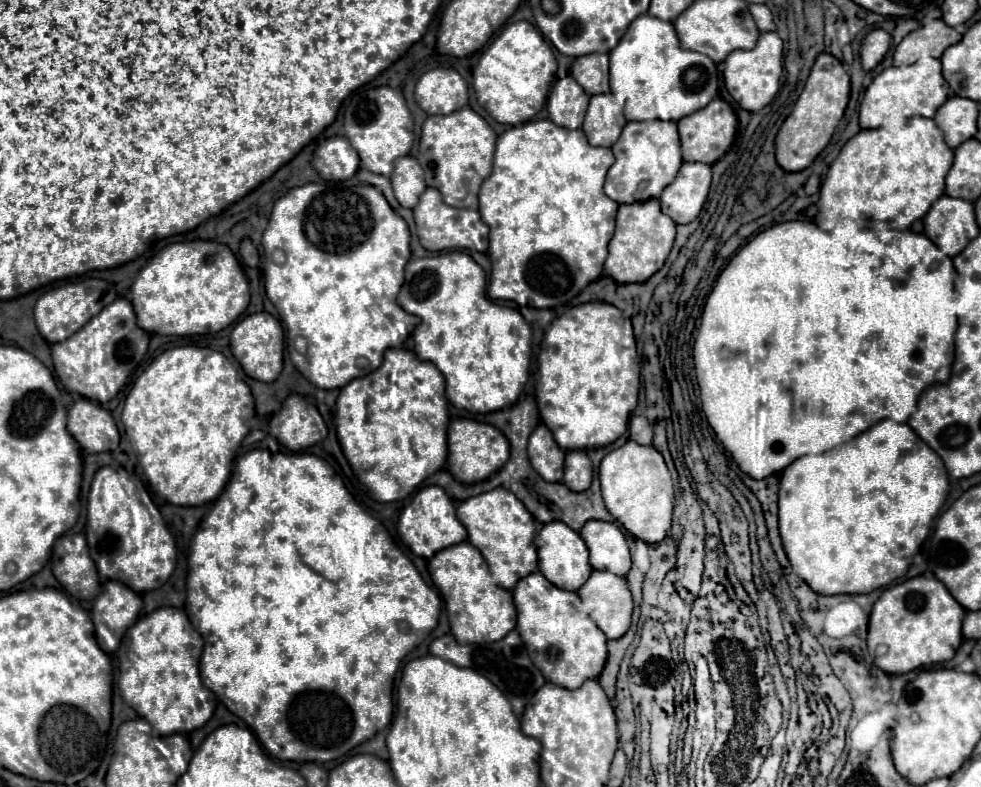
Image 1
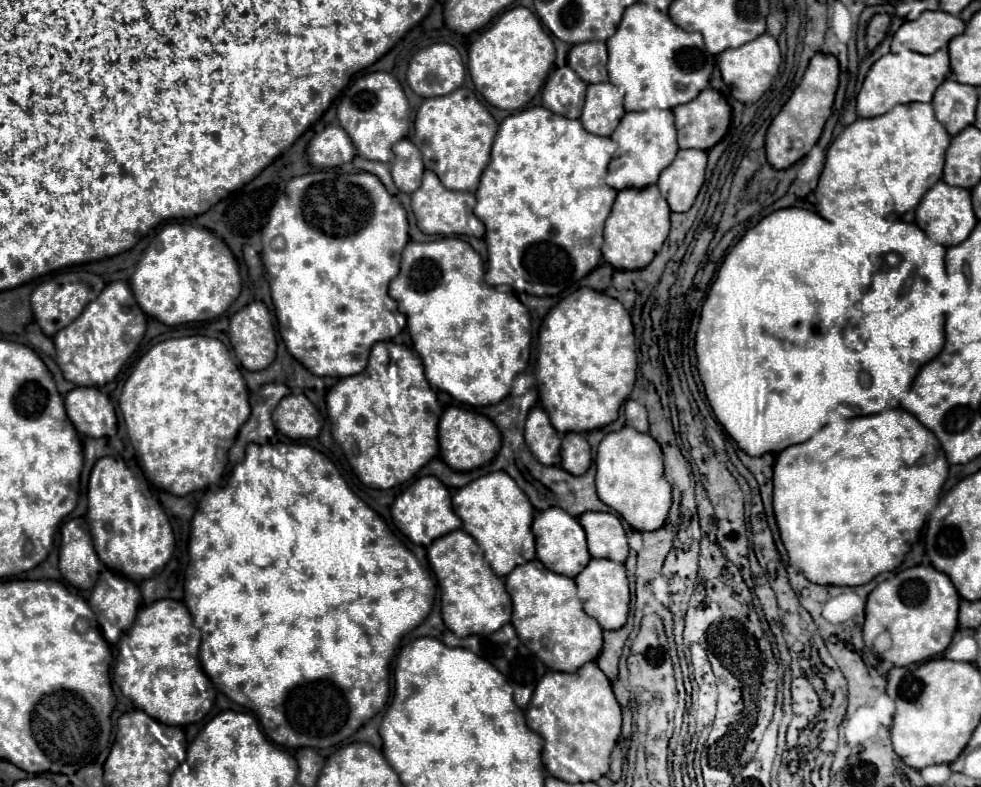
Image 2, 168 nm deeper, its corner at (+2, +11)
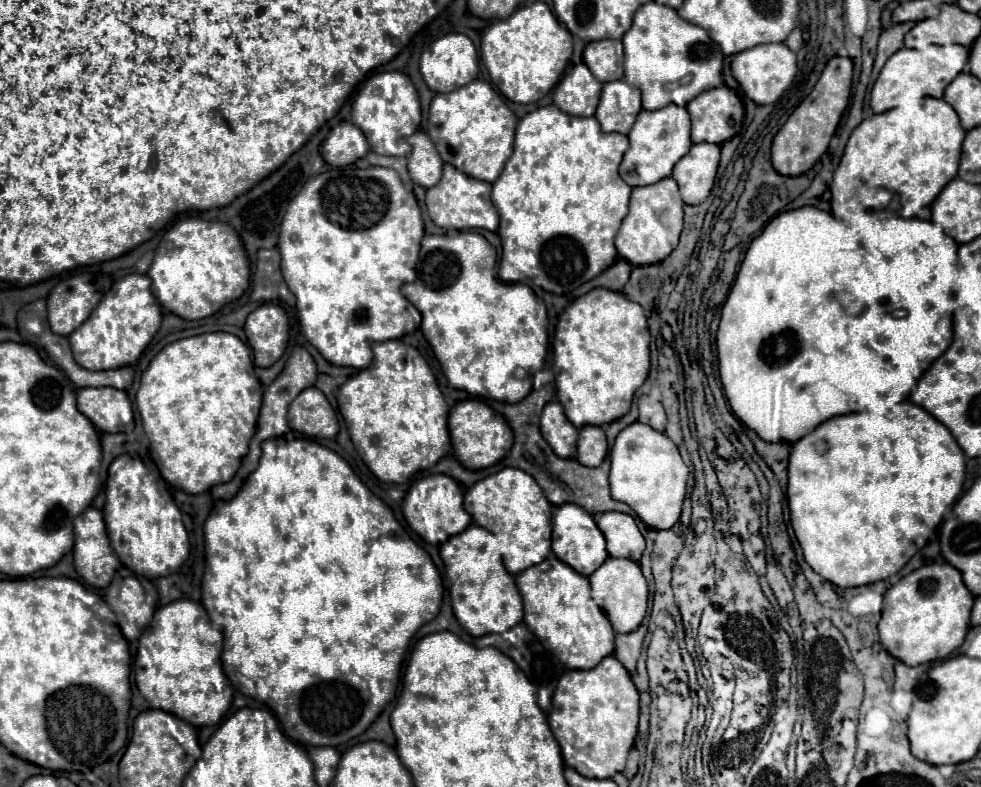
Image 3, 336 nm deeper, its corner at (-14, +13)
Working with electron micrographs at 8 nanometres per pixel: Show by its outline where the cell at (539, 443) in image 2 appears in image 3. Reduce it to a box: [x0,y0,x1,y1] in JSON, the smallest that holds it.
[540,401,578,459]

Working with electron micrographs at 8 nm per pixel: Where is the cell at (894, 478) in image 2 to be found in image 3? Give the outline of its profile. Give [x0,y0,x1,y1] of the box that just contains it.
[788,401,964,587]

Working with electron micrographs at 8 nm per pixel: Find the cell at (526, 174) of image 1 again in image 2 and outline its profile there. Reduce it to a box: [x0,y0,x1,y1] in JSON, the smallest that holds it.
[474,107,616,297]

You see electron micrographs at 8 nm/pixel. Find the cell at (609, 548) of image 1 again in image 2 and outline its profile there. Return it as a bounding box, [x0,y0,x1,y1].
[578,511,628,563]

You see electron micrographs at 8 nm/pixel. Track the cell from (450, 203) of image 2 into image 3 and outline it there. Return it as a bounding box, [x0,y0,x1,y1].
[426,165,498,229]

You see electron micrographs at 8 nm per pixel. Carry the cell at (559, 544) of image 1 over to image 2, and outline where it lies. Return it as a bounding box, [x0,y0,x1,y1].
[532,507,592,579]

